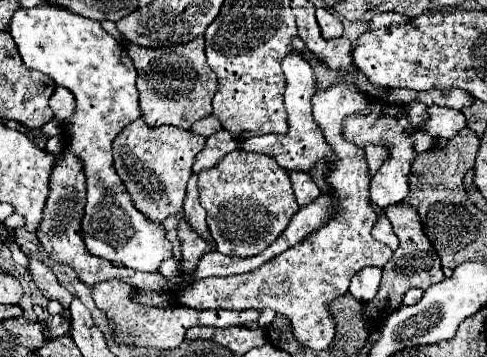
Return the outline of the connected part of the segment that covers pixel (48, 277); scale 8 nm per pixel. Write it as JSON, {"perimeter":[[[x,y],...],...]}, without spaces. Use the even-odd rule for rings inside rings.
{"perimeter":[[[29,258],[29,274],[31,274],[31,280],[37,284],[37,288],[41,290],[41,294],[45,298],[49,298],[49,300],[59,300],[63,304],[63,312],[67,314],[73,296],[71,296],[71,292],[67,288],[63,288],[57,282],[51,268],[45,266],[43,262],[35,260],[35,258]]]}

